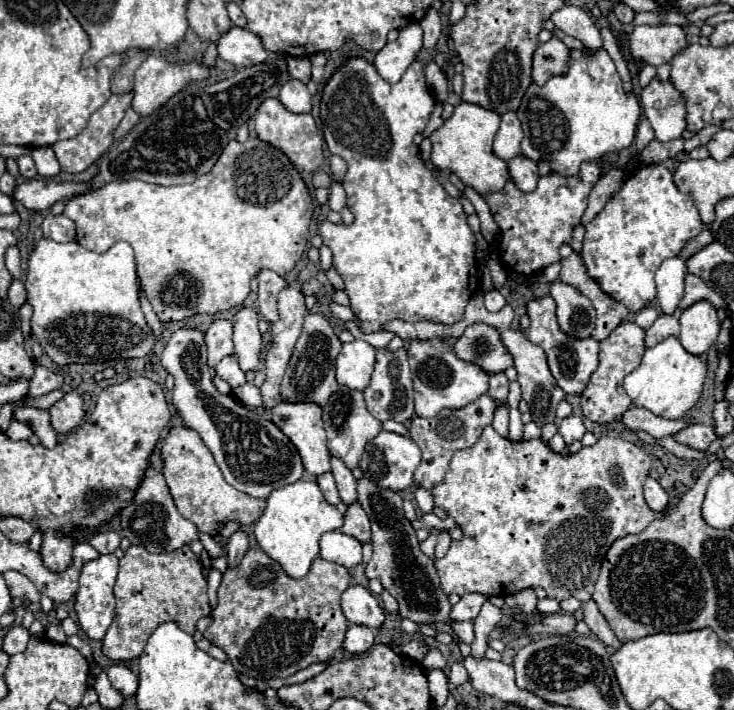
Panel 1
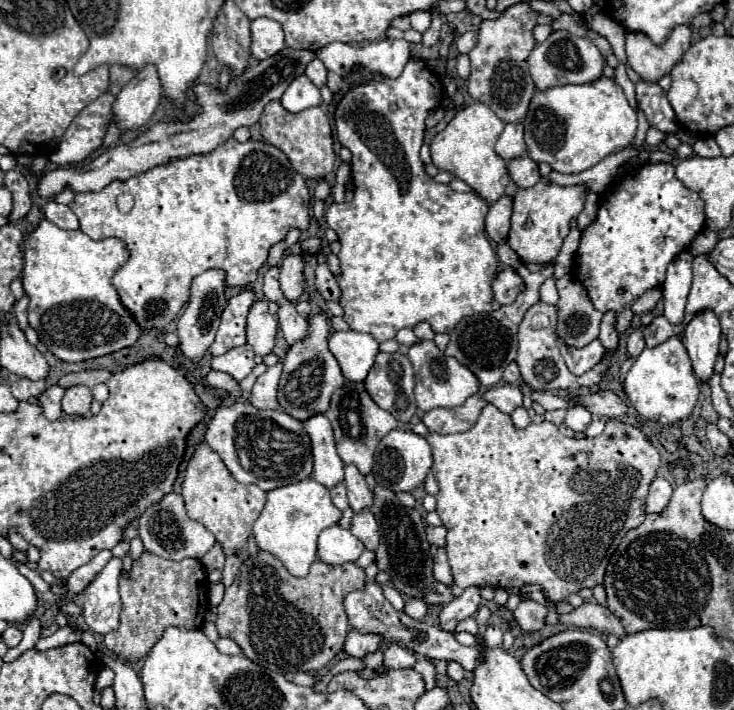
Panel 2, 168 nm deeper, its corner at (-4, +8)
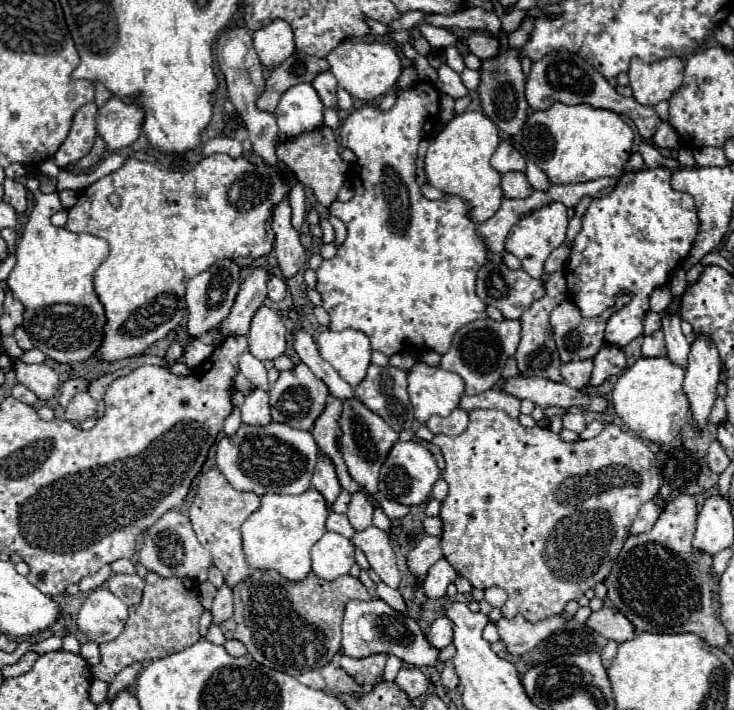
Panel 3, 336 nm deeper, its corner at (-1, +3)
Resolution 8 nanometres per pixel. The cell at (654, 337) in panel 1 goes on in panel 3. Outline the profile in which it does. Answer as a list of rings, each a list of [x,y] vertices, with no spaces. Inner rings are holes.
[[[656,331],[656,333],[648,335],[648,337],[644,337],[642,355],[644,355],[644,357],[664,357],[664,355],[666,355],[662,331]]]

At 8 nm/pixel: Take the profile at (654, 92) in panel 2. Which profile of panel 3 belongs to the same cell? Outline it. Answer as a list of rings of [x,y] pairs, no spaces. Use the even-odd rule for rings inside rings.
[[[566,51],[550,53],[532,65],[532,71],[526,83],[526,101],[532,111],[546,111],[552,103],[564,103],[564,105],[588,103],[594,109],[610,109],[618,115],[628,115],[638,127],[638,133],[642,139],[652,139],[656,129],[662,123],[652,107],[638,105],[632,97],[618,95],[616,89],[610,87],[610,83],[598,71],[594,71],[592,65],[582,61],[582,57],[578,57],[576,53],[566,53]]]

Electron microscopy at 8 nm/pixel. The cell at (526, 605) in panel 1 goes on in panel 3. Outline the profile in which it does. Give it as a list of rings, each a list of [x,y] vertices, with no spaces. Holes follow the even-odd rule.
[[[502,617],[496,627],[500,641],[506,645],[506,651],[512,655],[524,655],[532,651],[542,639],[546,639],[550,633],[562,629],[566,625],[566,617],[548,617],[546,621],[538,621],[538,625],[530,625],[524,617],[506,619]]]

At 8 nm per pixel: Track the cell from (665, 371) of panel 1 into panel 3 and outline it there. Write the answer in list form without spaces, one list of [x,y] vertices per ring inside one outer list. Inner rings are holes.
[[[640,357],[626,373],[620,375],[614,391],[612,405],[616,415],[640,439],[652,443],[670,443],[684,427],[690,407],[682,391],[684,369],[674,365],[668,357]]]

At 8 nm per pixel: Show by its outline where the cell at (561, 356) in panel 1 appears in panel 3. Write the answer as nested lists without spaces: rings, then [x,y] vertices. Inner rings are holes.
[[[586,359],[586,361],[572,361],[570,365],[562,365],[560,367],[560,375],[564,377],[564,381],[578,389],[578,391],[584,391],[588,381],[590,381],[590,373],[592,373],[592,359]]]

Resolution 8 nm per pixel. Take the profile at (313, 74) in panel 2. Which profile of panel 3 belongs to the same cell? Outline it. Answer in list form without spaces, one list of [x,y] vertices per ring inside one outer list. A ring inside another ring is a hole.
[[[330,71],[320,73],[320,75],[312,81],[312,85],[314,85],[314,89],[318,91],[318,95],[320,95],[320,99],[322,99],[322,103],[324,103],[326,107],[338,107],[338,105],[336,105],[336,89],[338,89],[338,83],[336,83],[336,79],[334,79],[334,75],[332,75]]]

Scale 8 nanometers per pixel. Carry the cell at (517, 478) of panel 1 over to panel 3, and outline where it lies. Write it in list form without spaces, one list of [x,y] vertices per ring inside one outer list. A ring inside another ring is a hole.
[[[476,409],[476,411],[470,411],[470,423],[468,423],[464,433],[456,435],[456,437],[436,435],[432,439],[432,443],[436,443],[444,453],[446,471],[444,471],[442,479],[450,485],[448,497],[444,499],[442,511],[440,511],[440,519],[444,523],[444,533],[442,533],[444,557],[458,571],[458,575],[466,577],[476,589],[486,591],[488,587],[494,587],[494,585],[502,587],[508,593],[508,601],[502,607],[502,615],[506,619],[512,619],[518,613],[522,613],[526,621],[538,623],[546,617],[562,615],[568,601],[580,599],[598,581],[604,581],[608,577],[608,573],[612,569],[612,563],[618,557],[624,541],[628,539],[628,529],[630,529],[634,517],[638,515],[638,509],[646,501],[650,501],[654,495],[658,495],[660,488],[661,475],[658,465],[656,465],[656,459],[654,459],[654,453],[648,449],[648,445],[642,439],[638,439],[630,431],[622,431],[622,427],[618,427],[614,423],[604,425],[602,433],[594,439],[588,439],[588,441],[580,439],[576,443],[566,443],[558,437],[558,433],[552,433],[550,429],[542,429],[542,427],[528,429],[528,427],[520,425],[518,419],[512,419],[510,415],[506,415],[502,411]]]

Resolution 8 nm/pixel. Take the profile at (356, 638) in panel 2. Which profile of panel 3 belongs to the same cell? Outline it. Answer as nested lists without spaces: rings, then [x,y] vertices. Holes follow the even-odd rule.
[[[374,655],[374,657],[364,657],[364,659],[352,659],[352,657],[342,657],[340,667],[358,683],[358,685],[378,685],[382,683],[384,667],[386,667],[386,655]]]

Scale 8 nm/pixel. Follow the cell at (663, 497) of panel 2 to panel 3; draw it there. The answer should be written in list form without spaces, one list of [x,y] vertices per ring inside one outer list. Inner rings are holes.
[[[648,501],[646,505],[642,505],[642,509],[638,511],[636,521],[630,527],[630,535],[640,535],[640,533],[650,531],[652,525],[656,523],[656,519],[660,517],[660,513],[662,511],[658,509],[658,505],[654,505],[654,501]]]

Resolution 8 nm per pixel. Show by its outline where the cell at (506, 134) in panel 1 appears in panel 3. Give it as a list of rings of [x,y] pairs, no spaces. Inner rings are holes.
[[[502,139],[494,157],[492,157],[492,167],[504,175],[508,171],[524,171],[526,161],[506,139]]]

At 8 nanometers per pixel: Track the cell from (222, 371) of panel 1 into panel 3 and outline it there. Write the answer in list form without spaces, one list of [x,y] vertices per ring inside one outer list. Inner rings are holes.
[[[244,353],[244,355],[240,357],[240,373],[242,373],[252,385],[256,385],[258,389],[264,389],[264,391],[270,389],[268,371],[266,371],[264,363],[258,361],[252,353]]]

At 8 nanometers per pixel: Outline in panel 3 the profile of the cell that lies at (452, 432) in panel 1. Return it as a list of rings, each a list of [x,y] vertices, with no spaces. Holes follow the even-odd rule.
[[[454,409],[448,417],[430,417],[430,421],[426,423],[426,427],[438,435],[458,435],[466,429],[468,425],[468,413],[462,409]]]

